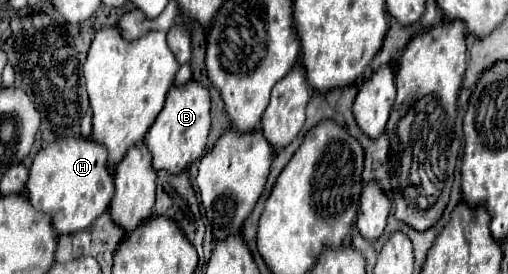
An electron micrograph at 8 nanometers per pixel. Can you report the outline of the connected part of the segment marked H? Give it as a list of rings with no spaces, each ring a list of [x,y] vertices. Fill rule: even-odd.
[[[66,137],[50,143],[36,153],[26,189],[36,211],[52,215],[54,229],[58,233],[84,231],[104,211],[108,211],[114,195],[114,179],[108,169],[108,151],[104,145],[84,137]]]

